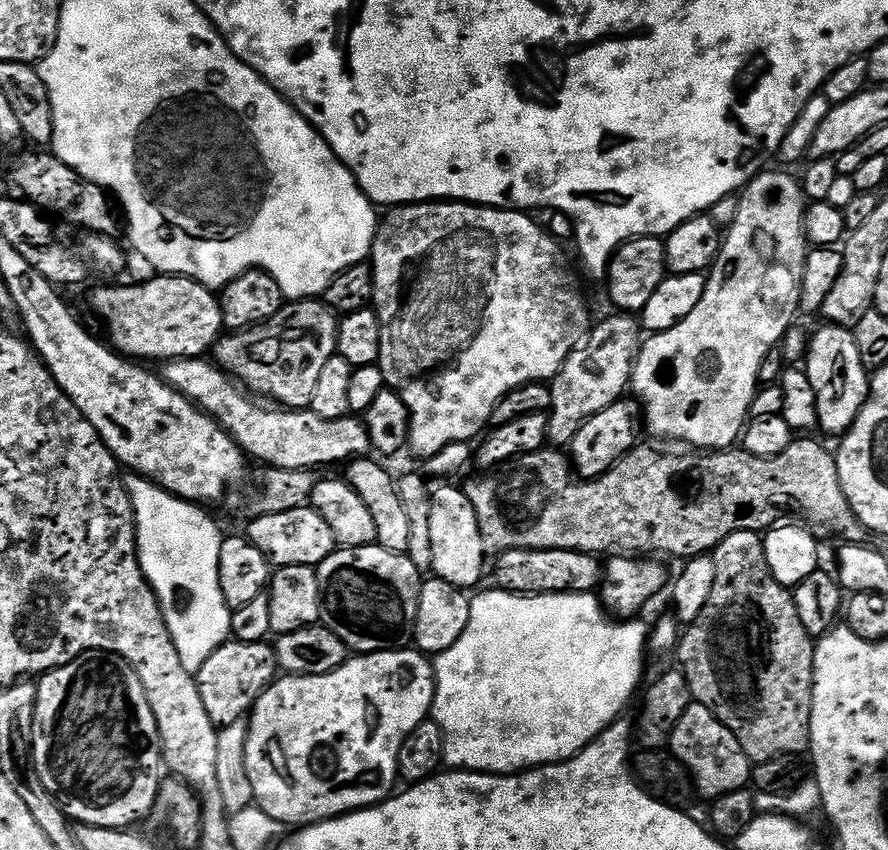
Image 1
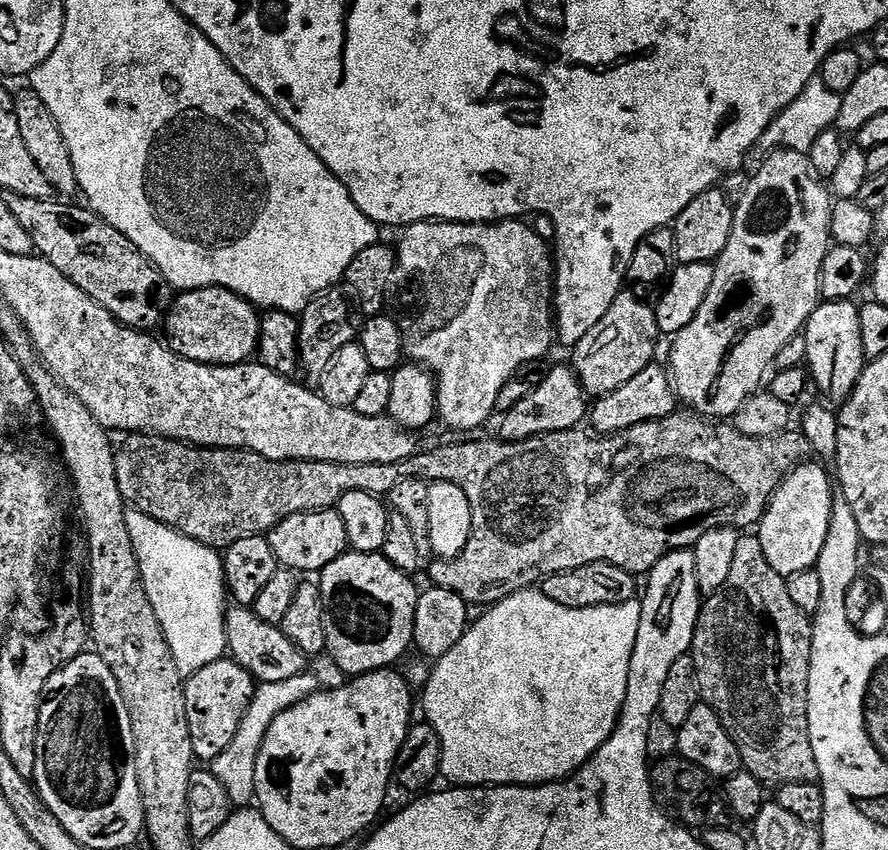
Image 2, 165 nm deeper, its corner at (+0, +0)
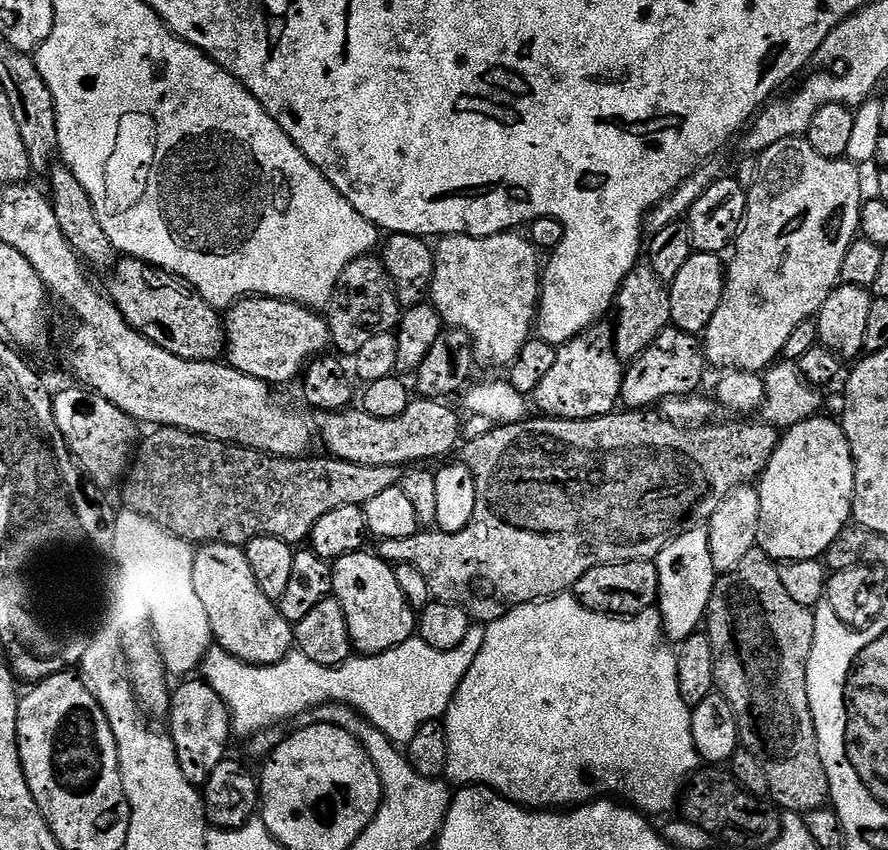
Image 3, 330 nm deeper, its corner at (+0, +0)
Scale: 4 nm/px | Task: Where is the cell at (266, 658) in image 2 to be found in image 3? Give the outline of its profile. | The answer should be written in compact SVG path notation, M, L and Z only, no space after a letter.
M202 544L194 551L194 591L210 618L212 639L247 664L266 666L287 658L294 648L294 625L282 618L277 601L266 598L239 544Z

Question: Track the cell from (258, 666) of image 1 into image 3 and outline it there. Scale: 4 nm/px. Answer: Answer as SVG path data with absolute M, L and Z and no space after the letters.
M188 678L171 689L172 705L166 717L167 731L174 742L178 766L186 774L186 782L202 786L214 772L214 766L228 755L228 739L233 739L232 715L226 702L202 678Z

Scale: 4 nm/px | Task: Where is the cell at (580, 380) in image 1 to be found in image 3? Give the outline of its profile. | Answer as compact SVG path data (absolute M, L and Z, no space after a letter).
M637 266L626 274L620 291L616 293L614 301L614 313L616 312L616 324L612 333L612 343L616 345L616 357L621 362L637 360L650 342L662 334L664 328L672 324L670 312L669 289L665 281L654 274L654 270L647 266Z

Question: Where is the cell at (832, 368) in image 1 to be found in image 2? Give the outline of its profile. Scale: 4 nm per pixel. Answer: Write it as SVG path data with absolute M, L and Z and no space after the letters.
M852 300L821 302L810 314L803 335L808 347L806 361L810 380L835 402L843 402L854 390L858 378L864 372L866 357L862 350L862 326L858 323L859 307Z

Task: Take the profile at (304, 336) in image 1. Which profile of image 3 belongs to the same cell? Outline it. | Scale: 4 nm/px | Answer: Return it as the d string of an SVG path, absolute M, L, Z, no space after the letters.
M376 254L359 256L357 260L350 262L350 266L346 266L346 270L342 270L342 274L336 283L332 300L326 306L326 319L331 347L333 349L337 348L335 351L341 357L355 357L356 352L362 350L362 346L366 346L366 342L370 342L370 338L374 338L374 334L382 334L395 329L396 325L400 323L401 315L402 300L398 295L397 289L392 287L392 279L386 274L383 260Z

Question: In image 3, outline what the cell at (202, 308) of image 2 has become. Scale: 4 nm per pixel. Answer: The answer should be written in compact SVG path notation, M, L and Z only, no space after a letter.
M249 296L227 309L226 363L270 386L288 384L295 376L297 379L313 358L329 348L327 319L302 304L273 300L271 296Z

